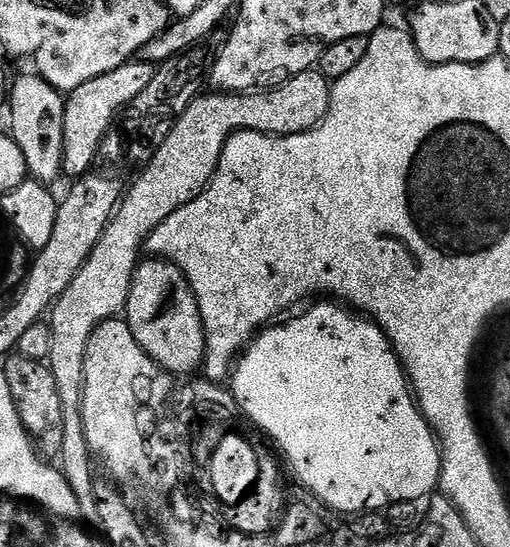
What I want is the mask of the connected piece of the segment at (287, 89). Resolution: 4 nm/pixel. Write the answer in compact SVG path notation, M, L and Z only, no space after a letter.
M314 68L311 70L305 70L302 74L294 74L284 79L285 83L282 84L278 90L273 90L270 94L257 94L258 92L242 92L239 94L226 94L224 92L205 92L200 96L194 98L191 105L187 108L187 112L183 112L183 116L179 116L179 120L171 128L169 135L163 140L163 144L159 146L156 152L153 153L153 158L148 162L145 167L140 171L141 174L133 182L133 187L124 191L123 197L120 201L120 205L113 213L113 217L109 223L106 224L105 231L102 233L102 238L95 244L94 250L91 252L89 258L83 263L81 270L71 280L71 284L66 291L60 295L56 302L51 307L51 317L48 319L47 325L51 332L51 352L47 359L47 365L49 370L55 376L55 384L59 388L59 400L63 404L63 448L59 455L59 469L65 478L71 484L71 488L75 492L75 496L78 500L89 500L93 496L93 484L95 481L95 475L93 475L93 466L95 470L95 459L92 454L89 453L89 445L87 444L87 436L83 432L83 416L81 415L81 397L83 396L83 384L85 383L85 377L83 376L83 368L85 367L85 349L87 344L91 340L91 332L95 332L95 328L100 322L106 322L109 318L118 317L124 311L125 304L129 299L129 288L131 286L131 280L133 279L133 273L137 270L139 265L139 259L143 254L143 247L145 242L149 238L149 234L157 227L160 222L167 220L167 216L171 216L171 212L179 212L179 208L183 208L183 204L191 204L191 200L195 200L195 196L199 196L207 188L207 184L213 179L213 173L215 168L219 164L219 156L223 152L225 147L225 140L230 138L232 134L237 130L254 130L255 132L263 132L264 134L298 134L299 132L307 132L313 130L325 119L325 113L329 107L329 92L331 89L330 79L327 79L321 75L320 69Z

